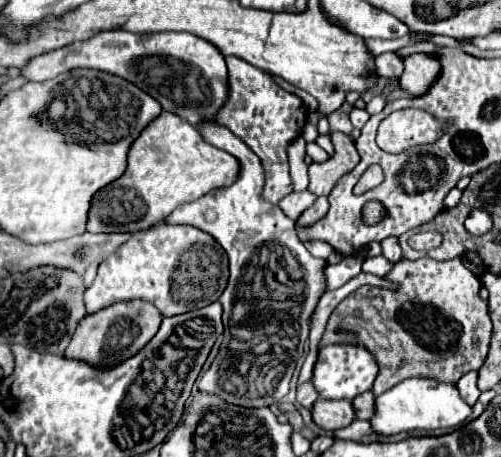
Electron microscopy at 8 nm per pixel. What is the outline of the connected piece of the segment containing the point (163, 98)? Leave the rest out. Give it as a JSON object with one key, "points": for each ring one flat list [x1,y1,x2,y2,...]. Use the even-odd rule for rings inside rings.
{"points":[[124,29,100,31,88,41,78,41,54,53,34,57,28,69,22,69,22,75,28,81,46,81,72,69,98,69,132,81,144,93,152,95,164,111,176,113,194,127,204,121,214,121,228,99,228,71,222,53,212,43,190,33,136,35]]}

